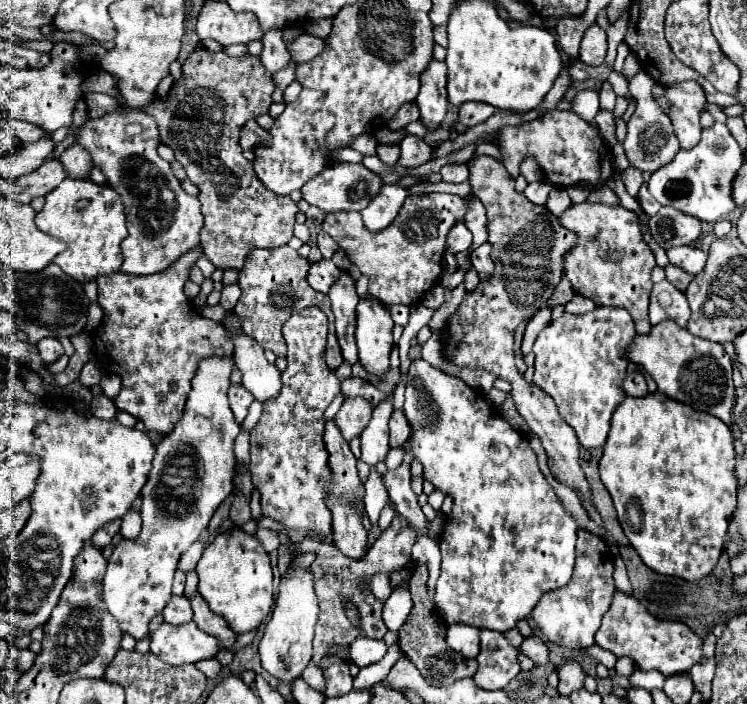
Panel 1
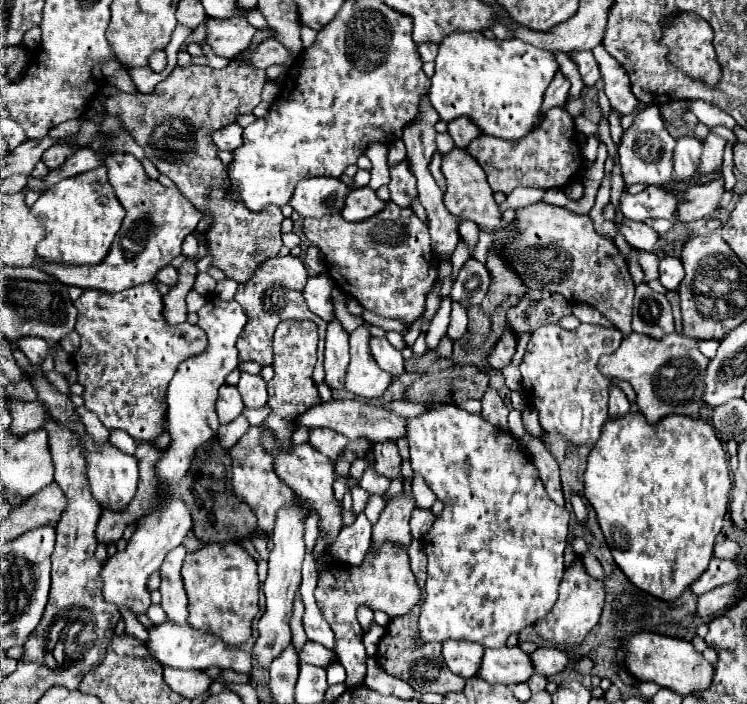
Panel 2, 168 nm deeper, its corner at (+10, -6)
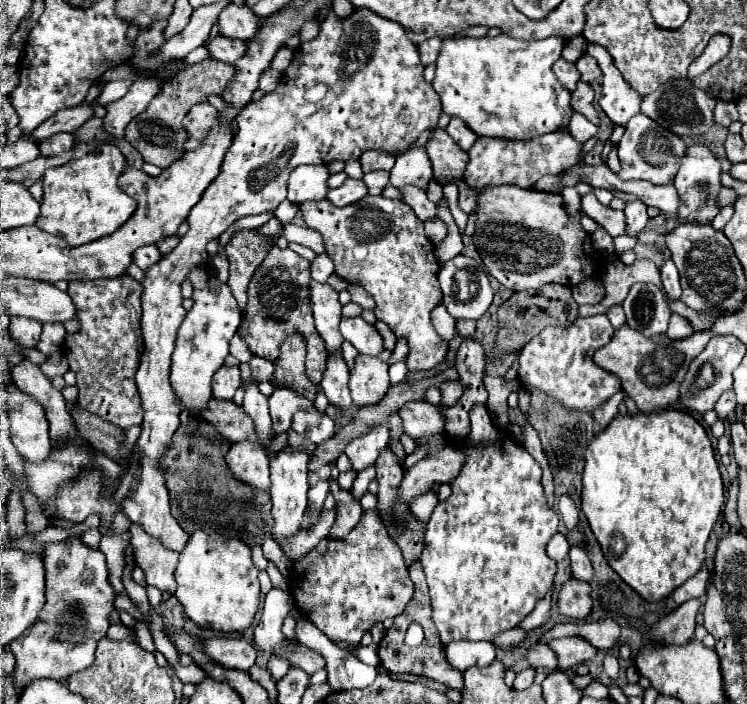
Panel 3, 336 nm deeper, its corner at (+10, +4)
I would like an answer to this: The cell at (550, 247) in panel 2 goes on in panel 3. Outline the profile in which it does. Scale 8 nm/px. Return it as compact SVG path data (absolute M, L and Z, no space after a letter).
M486 186L484 198L480 200L476 232L472 236L486 270L506 288L518 292L528 288L540 288L544 284L556 282L564 286L578 286L588 278L602 278L604 274L604 256L594 250L590 234L582 228L580 222L572 222L570 214L564 208L560 194L546 194L534 188L518 188L518 186Z

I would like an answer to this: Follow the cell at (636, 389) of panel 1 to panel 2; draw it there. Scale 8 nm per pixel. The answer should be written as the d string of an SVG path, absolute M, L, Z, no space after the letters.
M612 386L612 390L610 390L610 410L608 410L610 418L624 416L624 414L628 414L628 410L630 410L630 402L628 402L626 394L618 386Z

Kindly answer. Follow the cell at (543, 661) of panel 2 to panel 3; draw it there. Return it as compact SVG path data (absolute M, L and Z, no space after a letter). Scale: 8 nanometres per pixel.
M568 636L568 638L560 638L560 640L550 640L548 646L552 650L556 650L554 654L556 654L560 670L568 670L568 668L574 668L582 662L588 662L596 654L596 648L582 636Z

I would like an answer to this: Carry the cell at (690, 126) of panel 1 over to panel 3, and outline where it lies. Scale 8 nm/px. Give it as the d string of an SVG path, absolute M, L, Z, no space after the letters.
M702 142L690 144L686 148L686 152L680 156L680 170L676 174L674 186L680 190L680 196L684 198L684 206L680 206L680 210L678 210L678 218L682 222L704 224L704 222L714 220L714 216L718 214L716 196L722 188L722 184L720 184L720 162Z

